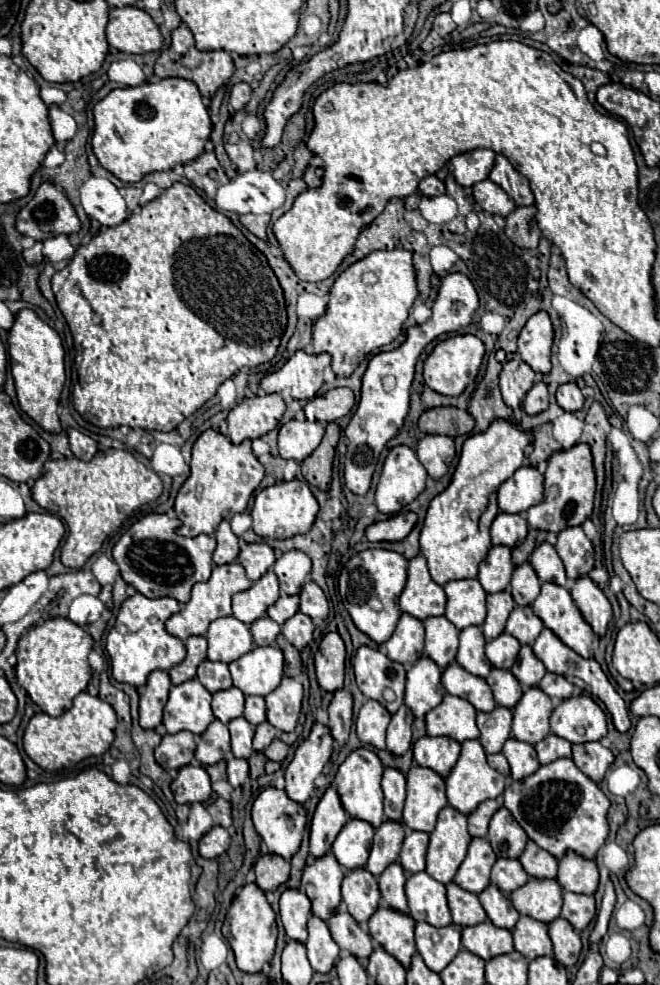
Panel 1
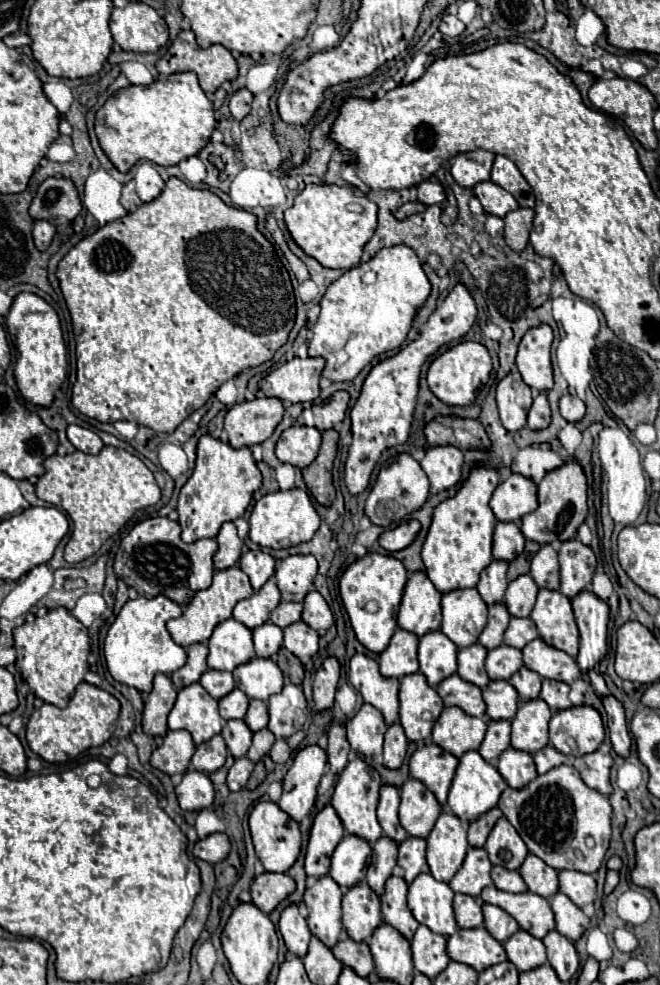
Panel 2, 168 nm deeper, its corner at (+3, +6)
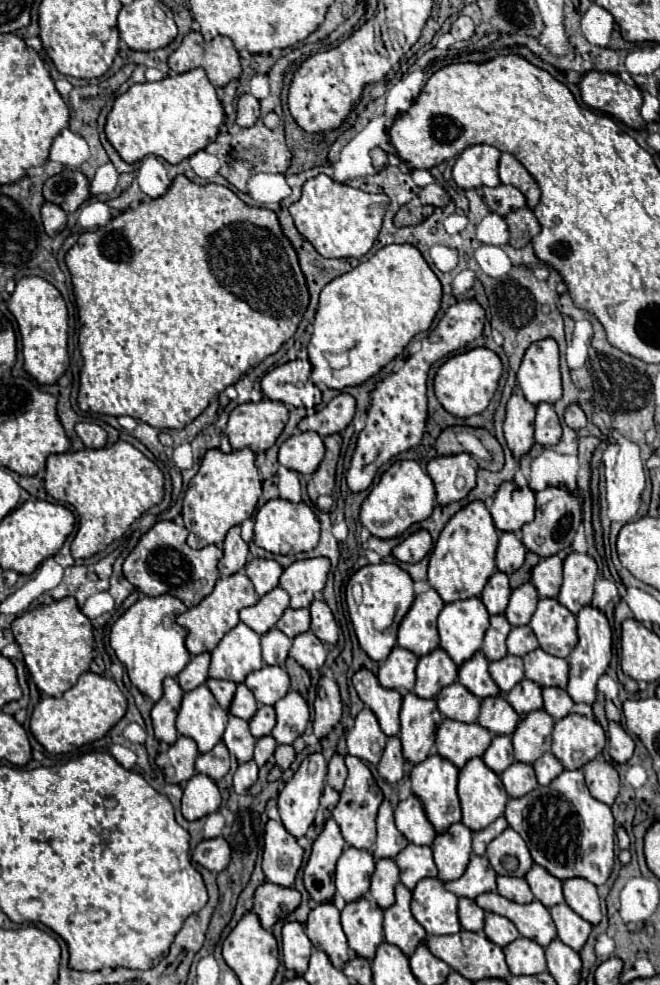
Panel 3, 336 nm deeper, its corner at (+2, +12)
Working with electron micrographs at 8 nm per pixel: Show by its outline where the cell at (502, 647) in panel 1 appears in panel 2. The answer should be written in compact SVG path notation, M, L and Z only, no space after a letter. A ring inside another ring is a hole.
M506 644L494 648L486 656L486 672L490 680L510 680L514 672L522 668L522 652Z

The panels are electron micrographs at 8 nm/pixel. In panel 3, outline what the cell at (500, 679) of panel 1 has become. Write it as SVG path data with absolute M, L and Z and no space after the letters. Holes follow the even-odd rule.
M499 694L499 698L483 698L477 722L493 734L513 734L519 722L519 714L511 710L505 694Z

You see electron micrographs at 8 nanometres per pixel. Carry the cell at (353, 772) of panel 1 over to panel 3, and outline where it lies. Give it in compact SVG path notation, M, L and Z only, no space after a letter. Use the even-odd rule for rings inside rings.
M347 754L345 764L347 764L347 770L349 770L349 776L347 776L345 786L341 790L341 798L339 798L339 802L333 810L333 818L339 824L341 834L343 834L345 842L349 846L371 850L373 842L375 842L375 816L377 816L377 808L383 800L383 792L375 784L375 778L373 778L371 770L363 764L361 758L355 758L355 756Z

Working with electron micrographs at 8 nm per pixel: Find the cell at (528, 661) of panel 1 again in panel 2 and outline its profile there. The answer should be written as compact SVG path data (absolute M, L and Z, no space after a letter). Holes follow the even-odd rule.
M522 666L510 678L510 684L516 688L516 692L518 692L518 696L520 696L522 702L538 698L538 694L540 694L540 682L542 682L542 678L536 672L530 672L526 666Z

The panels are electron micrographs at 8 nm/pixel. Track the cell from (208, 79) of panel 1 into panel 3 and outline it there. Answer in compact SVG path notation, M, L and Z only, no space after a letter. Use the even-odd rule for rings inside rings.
M201 32L185 34L181 46L167 58L167 64L175 74L203 68L215 88L225 86L241 74L239 54L233 42L227 36L217 36L211 42L205 42Z

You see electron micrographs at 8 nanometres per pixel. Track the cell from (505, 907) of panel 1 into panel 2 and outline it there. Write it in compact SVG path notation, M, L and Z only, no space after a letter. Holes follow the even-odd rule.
M482 904L482 910L484 910L484 928L498 942L504 944L512 934L518 932L516 920L508 912L502 912L502 908L494 908L492 904Z

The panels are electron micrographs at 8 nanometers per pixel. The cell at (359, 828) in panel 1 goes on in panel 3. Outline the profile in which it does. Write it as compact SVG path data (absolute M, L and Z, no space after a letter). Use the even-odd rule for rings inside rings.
M347 846L337 860L335 886L345 902L363 898L369 892L369 880L375 868L375 858L369 850L351 850Z

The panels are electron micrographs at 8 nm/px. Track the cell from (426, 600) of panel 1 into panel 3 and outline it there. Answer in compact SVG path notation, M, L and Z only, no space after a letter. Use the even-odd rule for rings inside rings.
M429 590L417 594L409 612L399 624L399 646L415 652L417 656L425 656L439 646L439 632L437 632L437 616L443 608L443 600L439 598L437 590Z

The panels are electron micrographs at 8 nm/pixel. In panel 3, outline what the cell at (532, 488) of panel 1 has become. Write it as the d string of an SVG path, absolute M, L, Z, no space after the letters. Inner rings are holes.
M513 480L503 482L489 512L499 530L517 532L535 518L535 492L529 486L517 486Z

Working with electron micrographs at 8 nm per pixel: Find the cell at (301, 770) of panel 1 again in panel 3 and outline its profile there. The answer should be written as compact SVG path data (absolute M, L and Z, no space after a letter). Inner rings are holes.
M313 752L309 754L301 766L297 768L297 772L293 774L293 778L283 786L281 794L279 794L279 800L277 800L277 806L279 806L279 814L281 814L281 822L283 826L295 836L295 838L301 838L305 836L307 828L311 826L313 818L315 818L315 812L319 808L319 798L321 798L321 792L325 788L325 776L327 776L327 760L323 758L321 752Z

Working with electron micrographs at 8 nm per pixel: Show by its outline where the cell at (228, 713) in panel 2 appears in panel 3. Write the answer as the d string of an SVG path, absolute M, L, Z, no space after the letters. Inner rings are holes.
M239 684L237 686L237 692L235 692L235 698L229 706L229 714L237 716L237 718L243 718L243 720L251 720L251 716L257 712L257 702L255 702L255 696L251 694L251 690L247 690L245 684Z

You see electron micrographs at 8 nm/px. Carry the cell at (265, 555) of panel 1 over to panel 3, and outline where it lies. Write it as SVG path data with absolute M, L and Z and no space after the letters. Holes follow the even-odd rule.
M253 558L245 566L245 574L253 582L255 592L259 596L267 594L269 590L273 590L279 584L281 572L283 572L283 568L275 560L267 560L267 558Z

